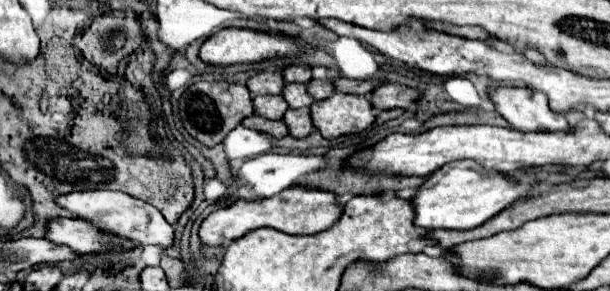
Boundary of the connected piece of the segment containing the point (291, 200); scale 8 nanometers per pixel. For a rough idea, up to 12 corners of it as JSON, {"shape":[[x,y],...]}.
{"shape":[[287,188],[237,200],[199,228],[225,246],[255,228],[317,234],[341,216],[331,192]]}

